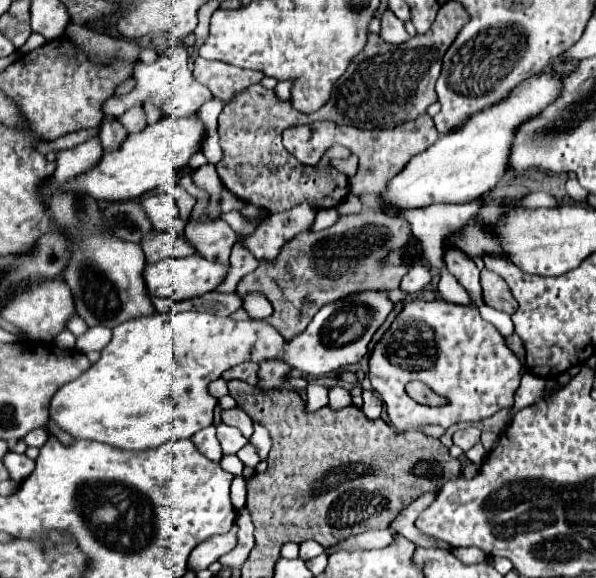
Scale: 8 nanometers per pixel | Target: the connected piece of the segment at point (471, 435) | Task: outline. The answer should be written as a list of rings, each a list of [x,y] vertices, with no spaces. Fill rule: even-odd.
[[[476,428],[458,430],[458,432],[454,434],[454,444],[460,446],[464,452],[470,450],[470,448],[474,446],[474,442],[478,442],[478,440],[480,440],[480,430],[476,430]]]

